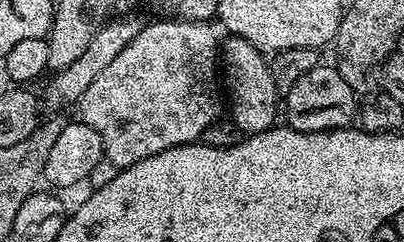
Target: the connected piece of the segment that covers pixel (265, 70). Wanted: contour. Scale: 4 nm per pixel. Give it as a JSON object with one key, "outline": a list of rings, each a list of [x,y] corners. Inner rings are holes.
{"outline":[[[227,35],[220,44],[220,74],[223,87],[228,90],[226,100],[230,118],[241,133],[254,135],[275,125],[276,114],[280,112],[280,90],[275,86],[269,61],[262,52],[244,38]]]}

